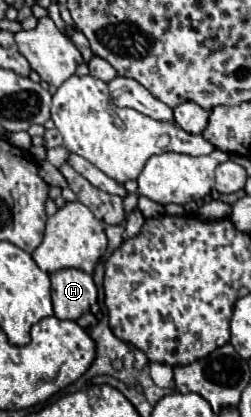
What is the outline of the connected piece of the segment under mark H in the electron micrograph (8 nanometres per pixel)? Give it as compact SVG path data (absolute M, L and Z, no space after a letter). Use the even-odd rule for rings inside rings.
M66 268L52 272L50 281L54 316L60 320L78 320L97 303L98 290L91 274Z

